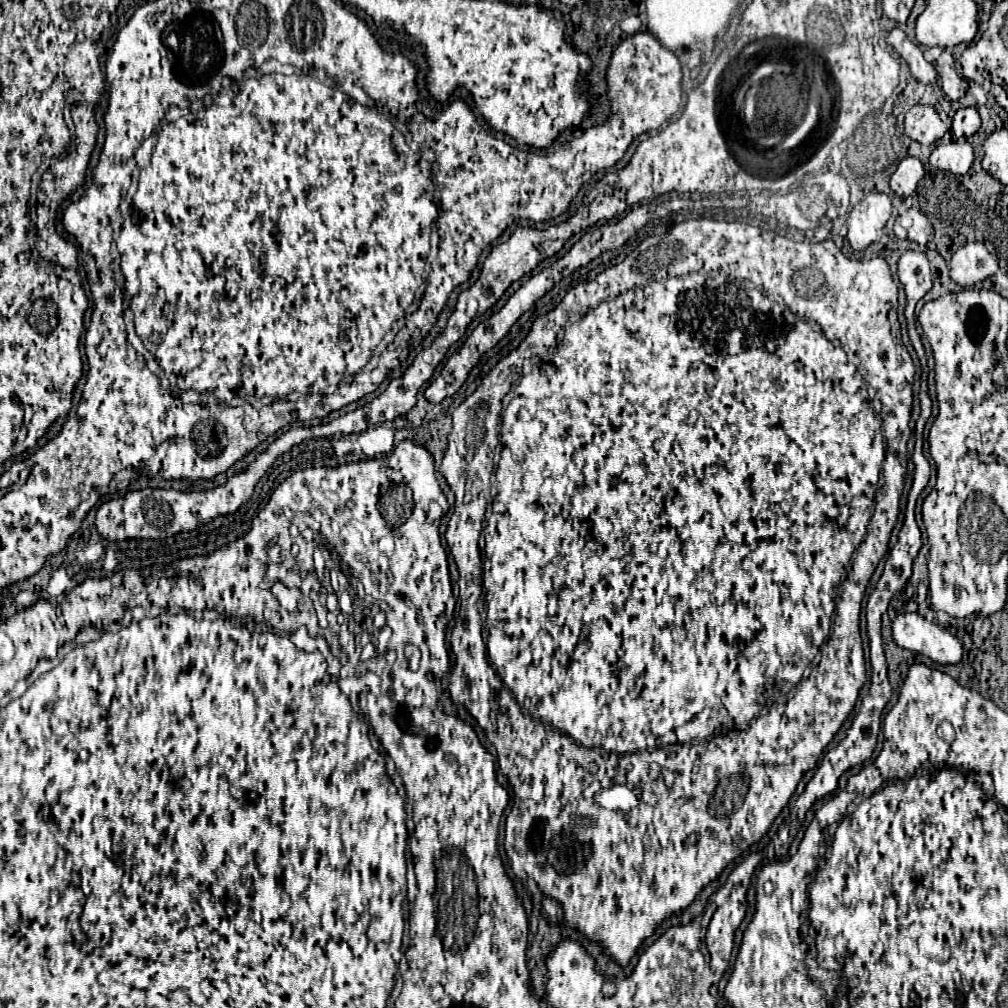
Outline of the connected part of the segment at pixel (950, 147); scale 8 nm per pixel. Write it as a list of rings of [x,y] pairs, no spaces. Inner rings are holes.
[[[967,140],[939,144],[929,156],[929,164],[951,174],[967,174],[973,164],[973,148]]]

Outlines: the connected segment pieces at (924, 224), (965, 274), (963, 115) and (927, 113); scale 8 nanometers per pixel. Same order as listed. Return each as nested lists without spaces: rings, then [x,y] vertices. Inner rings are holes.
[[[909,208],[907,212],[899,214],[893,230],[899,240],[911,240],[917,242],[919,246],[925,246],[933,236],[933,226],[925,218],[925,214],[921,214],[917,208]]]
[[[981,242],[965,244],[959,248],[951,262],[951,280],[963,288],[969,288],[997,272],[997,258]]]
[[[961,108],[957,110],[957,114],[953,116],[953,134],[957,138],[969,138],[973,136],[981,126],[981,118],[977,114],[975,108]]]
[[[917,104],[905,114],[905,134],[911,140],[917,140],[919,144],[931,146],[939,138],[943,138],[945,132],[947,128],[933,106]]]

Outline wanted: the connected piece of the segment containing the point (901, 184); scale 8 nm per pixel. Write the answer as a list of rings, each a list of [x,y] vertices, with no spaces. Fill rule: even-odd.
[[[905,158],[891,176],[891,190],[899,198],[907,198],[915,192],[919,180],[925,176],[923,164],[917,158]]]

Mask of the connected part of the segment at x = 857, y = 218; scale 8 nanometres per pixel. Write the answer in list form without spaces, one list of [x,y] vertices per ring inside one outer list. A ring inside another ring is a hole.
[[[867,194],[847,218],[847,240],[853,250],[865,250],[869,244],[879,242],[885,222],[893,212],[892,198],[887,194]]]

